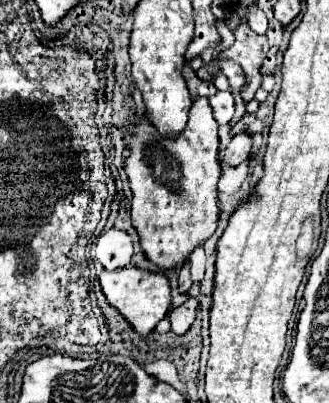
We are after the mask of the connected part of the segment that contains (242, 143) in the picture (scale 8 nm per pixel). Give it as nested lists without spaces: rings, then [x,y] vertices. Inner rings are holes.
[[[241,132],[241,134],[233,136],[229,146],[223,150],[221,164],[239,166],[241,162],[245,162],[249,158],[249,154],[251,154],[251,138],[249,138],[249,134]]]

